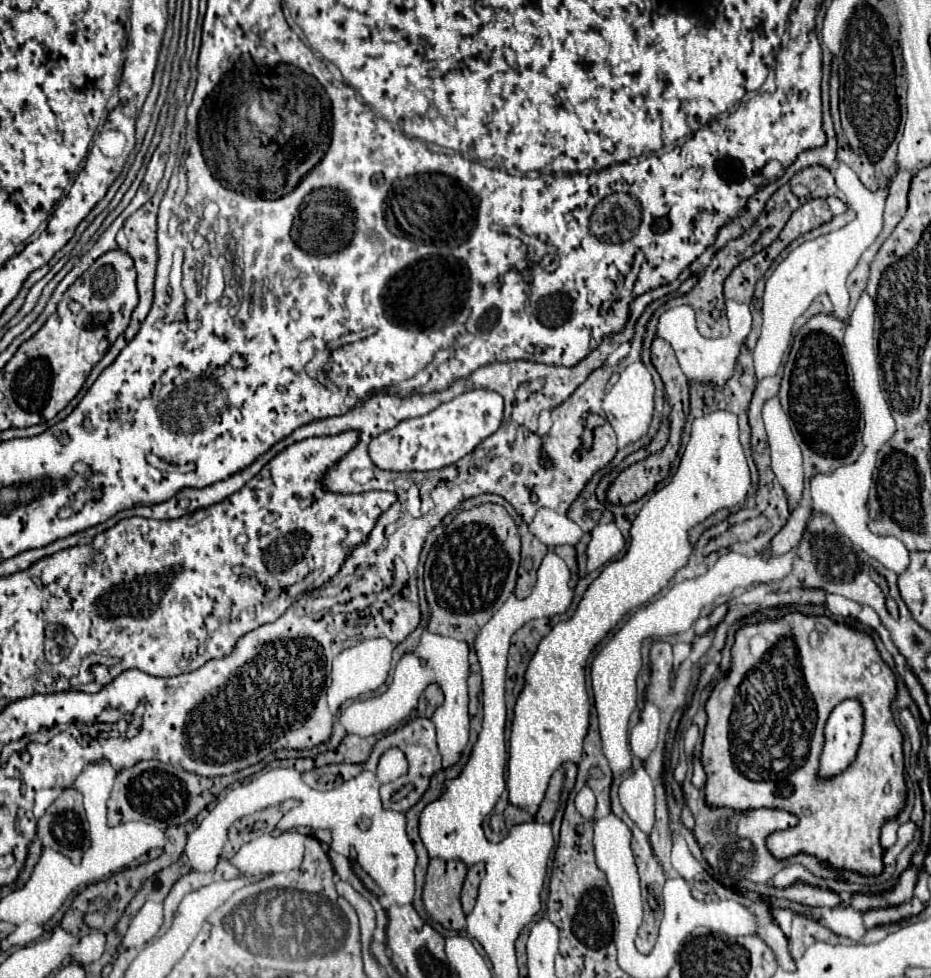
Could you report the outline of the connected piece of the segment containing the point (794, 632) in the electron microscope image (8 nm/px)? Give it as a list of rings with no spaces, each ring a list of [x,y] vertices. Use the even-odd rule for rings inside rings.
[[[799,612],[787,614],[781,620],[743,626],[735,634],[731,672],[727,678],[717,682],[705,704],[707,728],[701,750],[701,762],[707,774],[705,802],[709,806],[725,806],[739,812],[755,808],[781,808],[795,814],[799,818],[795,828],[775,832],[767,840],[767,848],[777,860],[811,854],[821,864],[837,870],[879,876],[883,872],[883,848],[879,844],[881,826],[887,820],[893,820],[903,810],[907,800],[907,786],[903,780],[903,736],[895,726],[889,708],[895,692],[895,676],[881,660],[871,636],[867,634],[835,624],[825,616],[809,618]],[[813,632],[819,634],[817,644],[811,644],[809,640]],[[847,698],[859,700],[865,708],[865,736],[857,760],[839,776],[821,780],[817,778],[817,768],[823,726],[831,710]]]

